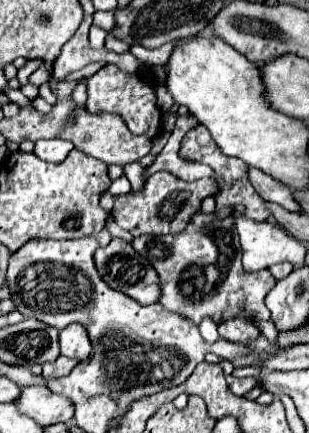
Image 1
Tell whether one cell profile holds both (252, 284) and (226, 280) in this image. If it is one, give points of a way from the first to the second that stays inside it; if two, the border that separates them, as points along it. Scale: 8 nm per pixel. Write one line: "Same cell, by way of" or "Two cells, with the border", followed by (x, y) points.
Same cell, by way of (239, 280)

